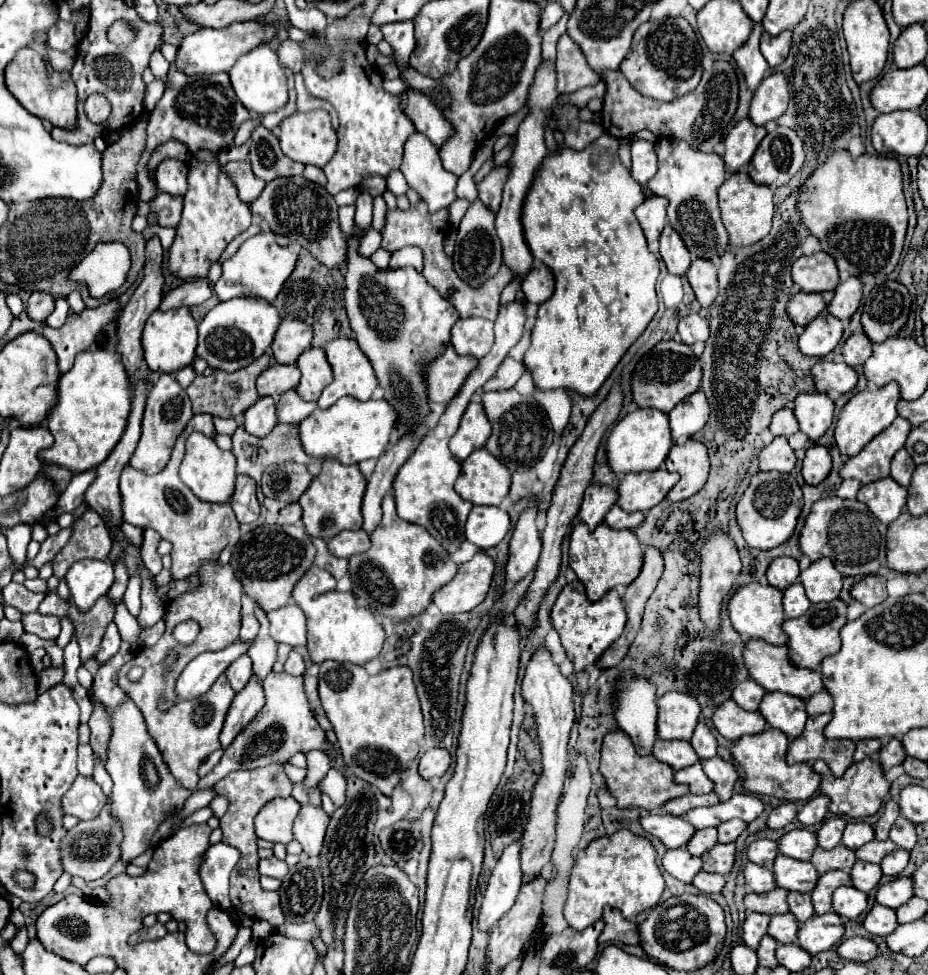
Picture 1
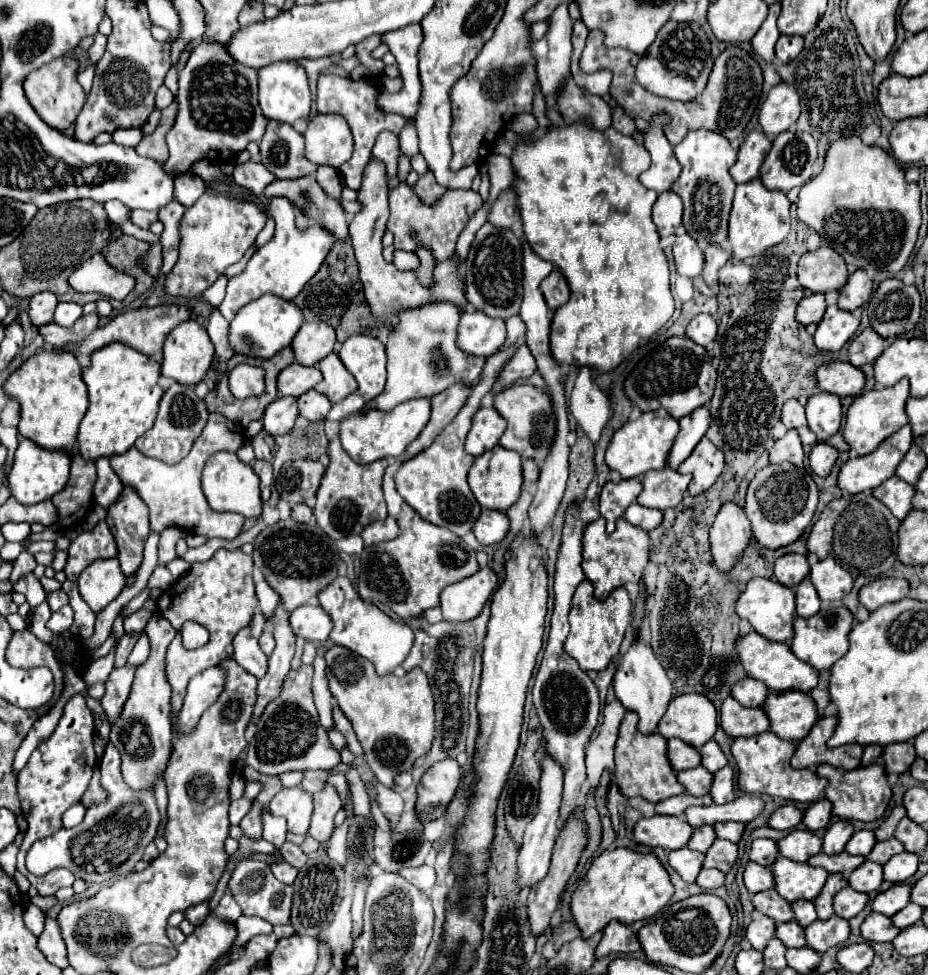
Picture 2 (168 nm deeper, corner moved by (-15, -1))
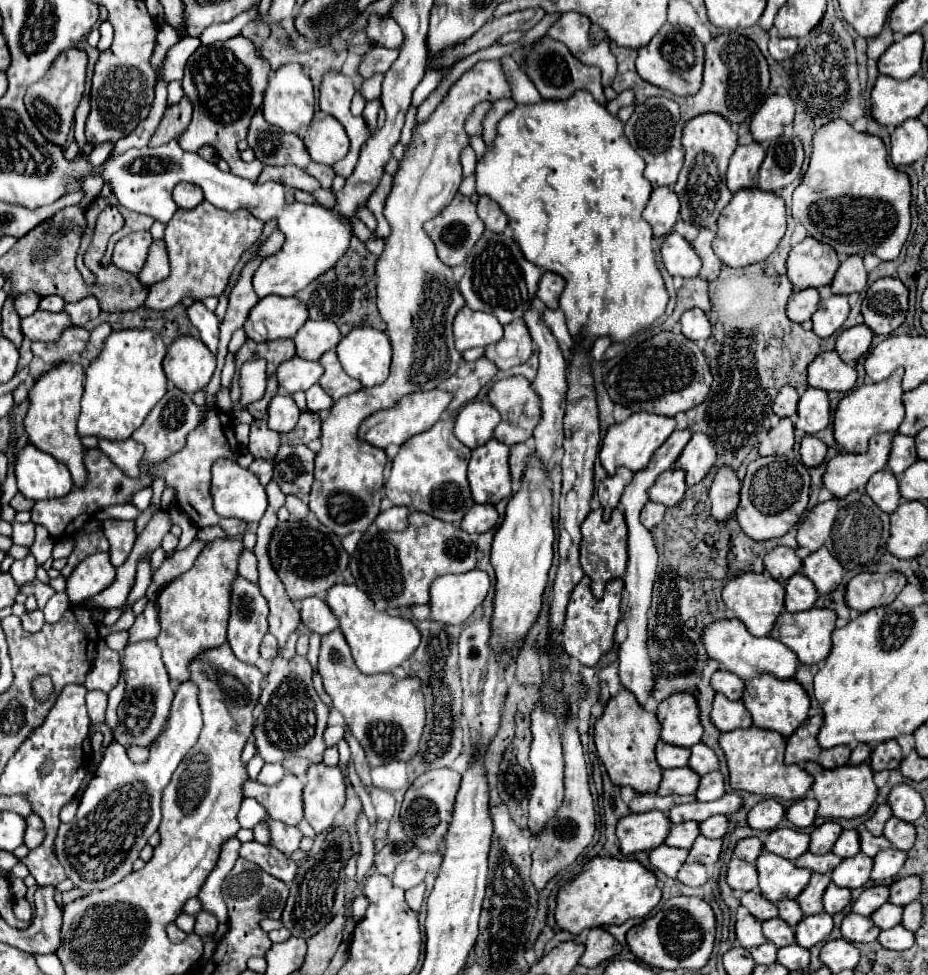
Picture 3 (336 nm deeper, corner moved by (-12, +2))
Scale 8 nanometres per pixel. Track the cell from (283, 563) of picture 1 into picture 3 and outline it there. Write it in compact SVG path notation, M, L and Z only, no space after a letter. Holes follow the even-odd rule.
M308 517L302 521L288 519L284 523L278 523L270 537L268 555L292 603L298 603L312 595L324 597L324 593L338 581L340 573L348 565L348 557L340 545L340 539L316 517Z

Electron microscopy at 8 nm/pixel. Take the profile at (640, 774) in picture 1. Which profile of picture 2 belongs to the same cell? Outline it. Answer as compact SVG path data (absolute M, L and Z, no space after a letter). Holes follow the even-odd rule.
M625 712L625 718L619 726L619 736L615 742L613 774L619 784L621 794L625 794L627 798L641 796L655 804L657 800L665 800L665 798L685 792L685 788L677 782L677 774L673 772L673 768L667 760L667 740L659 732L651 732L651 734L639 732L635 712Z

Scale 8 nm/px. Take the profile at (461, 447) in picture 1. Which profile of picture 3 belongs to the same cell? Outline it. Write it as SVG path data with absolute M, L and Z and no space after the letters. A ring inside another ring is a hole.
M472 401L458 413L454 435L468 449L476 449L492 439L494 427L498 423L500 423L500 413L490 403Z

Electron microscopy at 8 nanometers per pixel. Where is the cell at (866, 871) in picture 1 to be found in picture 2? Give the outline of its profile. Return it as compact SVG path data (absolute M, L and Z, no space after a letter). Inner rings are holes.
M865 860L859 868L855 868L849 874L847 882L857 892L867 892L867 894L875 892L883 882L883 868L879 864L875 864L875 862Z

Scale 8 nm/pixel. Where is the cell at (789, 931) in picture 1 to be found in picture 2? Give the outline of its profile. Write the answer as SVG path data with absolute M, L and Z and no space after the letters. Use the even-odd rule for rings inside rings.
M795 920L791 922L783 922L775 928L775 936L785 944L791 942L787 948L803 948L805 946L805 932L803 928L799 928L799 924L795 924Z

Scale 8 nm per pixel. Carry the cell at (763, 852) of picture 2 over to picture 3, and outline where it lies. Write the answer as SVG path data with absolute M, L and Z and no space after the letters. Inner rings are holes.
M758 837L740 839L738 845L736 845L736 849L734 849L734 855L736 855L738 859L744 859L744 861L748 861L748 863L754 863L756 857L760 857L760 853L762 853L762 845L764 845L764 843L762 843Z

